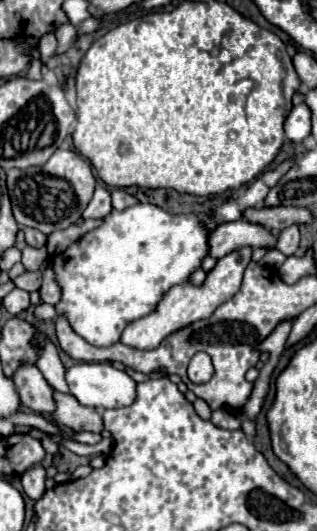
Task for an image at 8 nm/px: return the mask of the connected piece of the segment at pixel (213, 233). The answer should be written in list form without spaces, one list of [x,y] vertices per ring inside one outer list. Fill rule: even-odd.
[[[246,220],[222,222],[212,226],[208,232],[208,254],[212,258],[222,258],[224,254],[238,250],[242,246],[274,246],[276,238],[262,226],[250,224]]]

